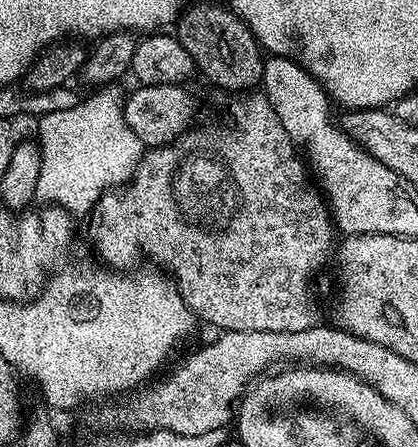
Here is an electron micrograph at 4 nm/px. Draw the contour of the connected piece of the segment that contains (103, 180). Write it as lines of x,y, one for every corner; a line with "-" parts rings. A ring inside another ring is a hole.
117,86
95,90
95,95
87,94
82,102
72,105
72,109
60,109
60,113
48,113
37,120
36,142
42,148
40,161
40,181
36,181
36,196
46,205
63,207
71,216
79,217
85,211
93,212
98,206
102,192
123,183
129,183
144,154
144,144
128,125
123,96
118,96

